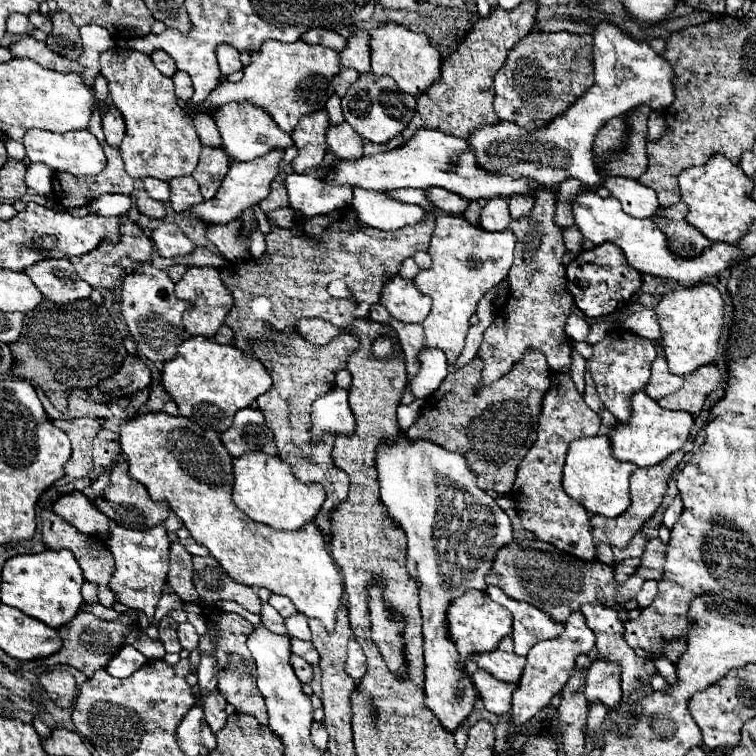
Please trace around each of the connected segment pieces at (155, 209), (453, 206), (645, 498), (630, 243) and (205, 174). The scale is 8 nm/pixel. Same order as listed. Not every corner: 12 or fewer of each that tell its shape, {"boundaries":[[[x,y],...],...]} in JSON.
{"boundaries":[[[136,192],[136,206],[140,214],[162,220],[166,218],[164,204],[146,194]],[[428,188],[430,200],[446,214],[464,214],[466,198],[444,190]],[[682,452],[630,476],[632,504],[590,516],[598,542],[626,548],[664,500]],[[574,196],[574,226],[612,242],[640,274],[698,286],[732,268],[738,244],[680,258],[650,220],[616,198]],[[202,148],[192,176],[206,200],[220,188],[230,160],[220,148]]]}

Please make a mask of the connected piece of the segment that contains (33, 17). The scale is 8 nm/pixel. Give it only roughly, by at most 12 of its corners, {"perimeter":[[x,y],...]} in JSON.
{"perimeter":[[32,12],[28,18],[34,28],[50,34],[50,18],[40,12]]}

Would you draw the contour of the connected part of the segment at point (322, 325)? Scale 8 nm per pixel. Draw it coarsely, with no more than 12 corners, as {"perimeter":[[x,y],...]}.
{"perimeter":[[304,318],[296,328],[306,340],[326,344],[338,334],[330,322]]}

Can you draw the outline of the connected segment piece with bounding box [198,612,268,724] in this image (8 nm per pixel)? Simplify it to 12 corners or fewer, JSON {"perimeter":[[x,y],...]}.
{"perimeter":[[234,612],[208,618],[200,654],[212,654],[218,692],[268,724],[246,646],[254,624]]}

